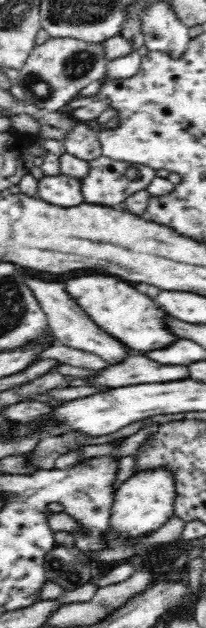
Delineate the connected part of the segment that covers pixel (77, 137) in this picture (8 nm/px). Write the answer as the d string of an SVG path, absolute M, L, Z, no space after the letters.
M77 123L62 141L69 155L90 162L102 155L102 145L98 134L91 131L87 124Z

